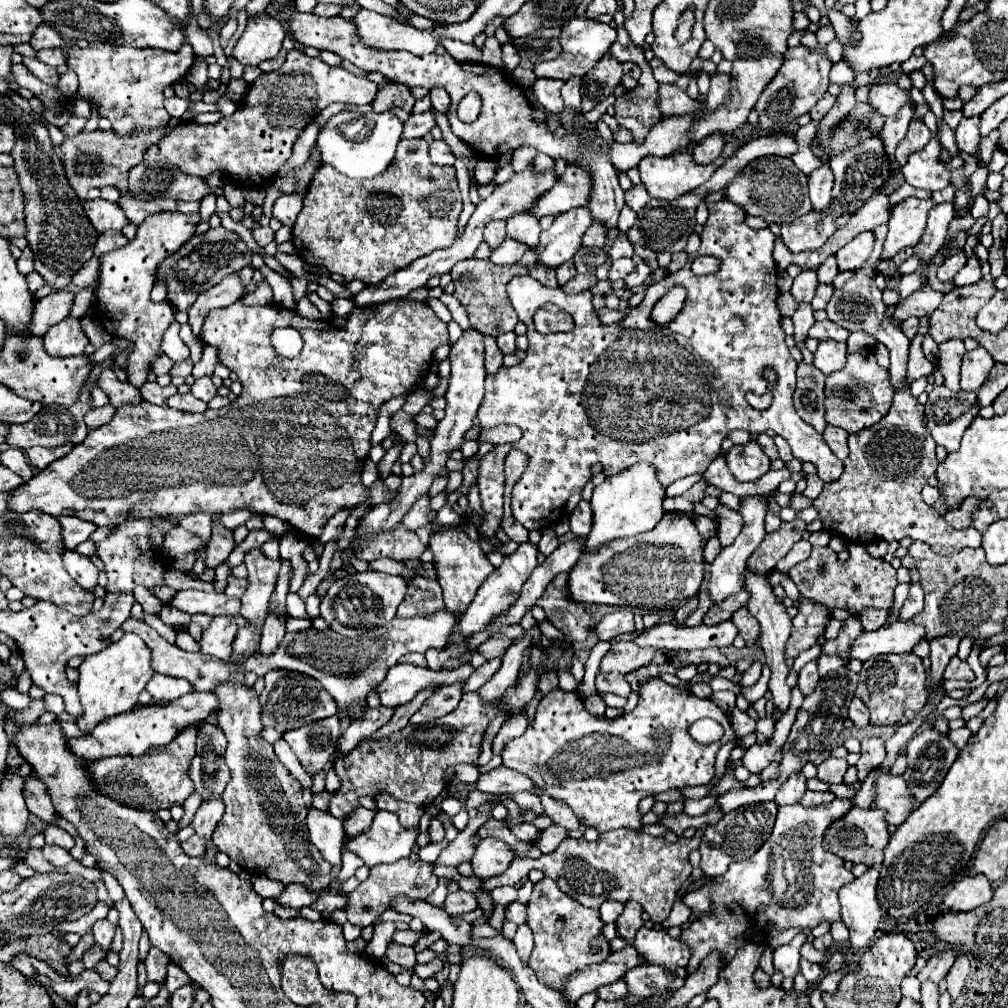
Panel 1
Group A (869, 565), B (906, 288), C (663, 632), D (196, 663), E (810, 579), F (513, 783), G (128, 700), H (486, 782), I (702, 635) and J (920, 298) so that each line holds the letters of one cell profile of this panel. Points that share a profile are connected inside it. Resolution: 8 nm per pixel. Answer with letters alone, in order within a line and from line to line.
A E
B
C I
D
F H
G
J

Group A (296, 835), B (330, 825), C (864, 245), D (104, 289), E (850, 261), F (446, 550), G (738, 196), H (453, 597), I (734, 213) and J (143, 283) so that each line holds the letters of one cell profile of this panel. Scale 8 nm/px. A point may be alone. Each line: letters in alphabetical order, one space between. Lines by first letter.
A
B
C E
D J
F H
G
I

